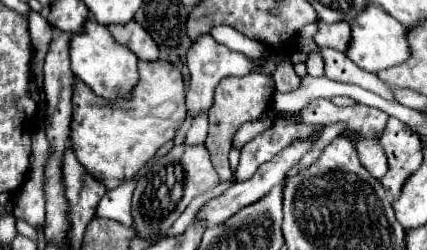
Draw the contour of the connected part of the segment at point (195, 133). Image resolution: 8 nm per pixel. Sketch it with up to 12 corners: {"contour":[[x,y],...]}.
{"contour":[[199,113],[185,143],[197,145],[207,137],[207,113]]}

